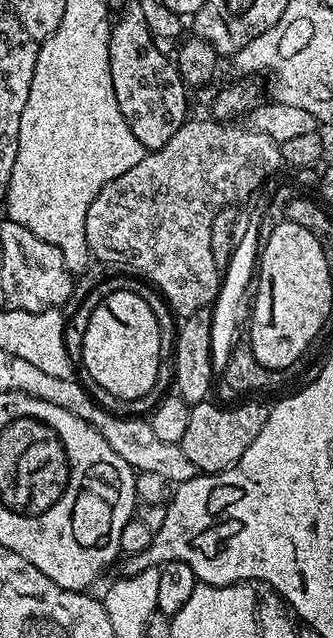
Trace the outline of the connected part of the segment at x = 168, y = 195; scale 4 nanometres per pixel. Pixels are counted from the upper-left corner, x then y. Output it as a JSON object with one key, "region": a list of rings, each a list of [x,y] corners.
{"region":[[[207,117],[205,118],[206,119],[200,118],[197,122],[195,122],[195,120],[184,122],[182,124],[182,128],[178,128],[178,132],[174,132],[174,136],[170,136],[170,140],[166,140],[166,144],[162,144],[162,148],[145,153],[144,158],[142,160],[138,160],[138,164],[134,164],[134,168],[130,168],[130,172],[122,172],[122,176],[118,176],[118,180],[110,180],[110,184],[106,184],[106,188],[102,188],[102,192],[98,192],[98,196],[94,196],[94,200],[90,204],[90,212],[86,212],[86,244],[88,245],[89,255],[91,255],[95,261],[97,258],[98,261],[105,262],[108,266],[116,266],[112,268],[115,268],[119,271],[119,273],[125,276],[131,276],[131,274],[141,274],[141,276],[144,277],[143,281],[145,283],[155,286],[156,289],[160,291],[160,296],[165,298],[169,306],[172,307],[173,314],[177,316],[187,316],[193,314],[194,312],[198,312],[199,310],[207,310],[213,305],[213,303],[215,303],[216,299],[220,297],[222,268],[218,264],[214,264],[214,252],[210,252],[210,228],[214,224],[214,216],[218,216],[218,212],[222,208],[226,208],[227,206],[236,206],[237,204],[241,204],[240,202],[246,201],[247,198],[250,197],[251,194],[254,193],[255,190],[258,189],[259,186],[262,185],[263,182],[266,181],[276,169],[281,169],[282,166],[280,161],[280,143],[274,141],[270,136],[266,136],[257,130],[249,130],[247,128],[241,128],[241,130],[239,130],[238,127],[232,126],[236,124],[229,124],[224,120],[209,120]]]}

